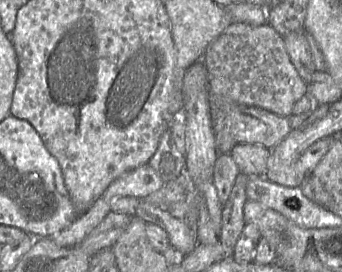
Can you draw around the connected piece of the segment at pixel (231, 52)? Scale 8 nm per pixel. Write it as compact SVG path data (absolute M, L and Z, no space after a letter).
M231 22L208 46L202 61L208 74L210 112L218 154L227 154L238 144L231 133L231 128L226 124L226 116L230 115L232 106L236 104L255 106L279 116L289 117L293 115L294 104L307 94L307 84L292 63L283 37L269 24L254 26Z

